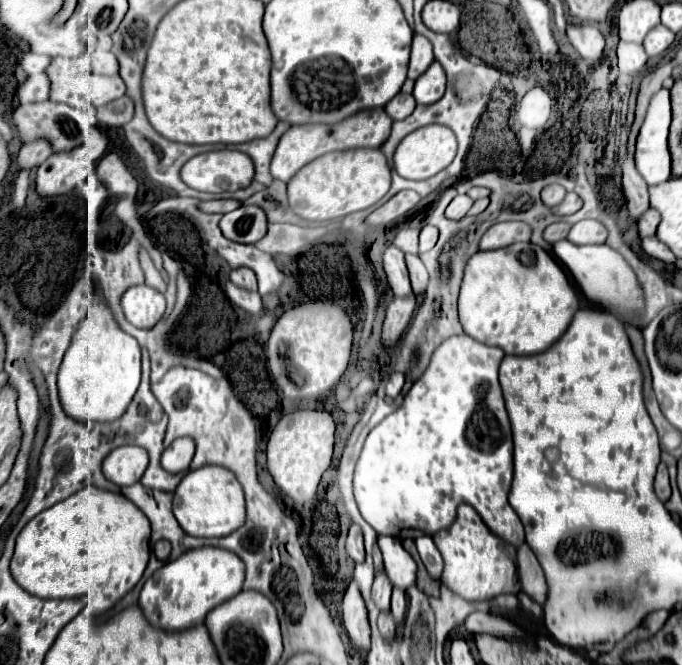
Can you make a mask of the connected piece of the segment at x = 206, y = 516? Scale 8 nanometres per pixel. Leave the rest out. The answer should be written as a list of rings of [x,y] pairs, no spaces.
[[[217,465],[185,473],[173,493],[173,513],[181,529],[191,537],[225,537],[245,523],[245,497],[235,475]]]

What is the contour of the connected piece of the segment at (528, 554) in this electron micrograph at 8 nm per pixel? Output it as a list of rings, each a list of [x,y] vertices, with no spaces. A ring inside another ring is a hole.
[[[527,543],[517,547],[517,573],[519,573],[521,589],[533,601],[537,601],[539,605],[545,605],[545,601],[547,601],[547,581],[545,581],[545,575],[543,575],[543,569],[541,569],[537,557],[533,555],[533,551]]]

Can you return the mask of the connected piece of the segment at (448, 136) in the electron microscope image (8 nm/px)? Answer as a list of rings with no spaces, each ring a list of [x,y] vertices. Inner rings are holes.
[[[425,125],[413,133],[409,133],[395,149],[393,155],[393,167],[395,171],[405,177],[405,179],[413,179],[413,181],[421,181],[421,179],[429,179],[433,175],[437,175],[439,171],[443,171],[457,153],[457,139],[453,135],[453,131],[445,125]]]

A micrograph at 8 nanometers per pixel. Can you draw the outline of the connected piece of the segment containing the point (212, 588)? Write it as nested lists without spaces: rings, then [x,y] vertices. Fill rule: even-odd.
[[[217,547],[191,549],[175,561],[167,561],[145,581],[139,595],[139,607],[143,609],[145,619],[153,623],[153,627],[165,631],[181,631],[203,623],[205,615],[213,607],[237,595],[241,591],[243,579],[245,565],[241,559],[237,559],[237,555]]]

